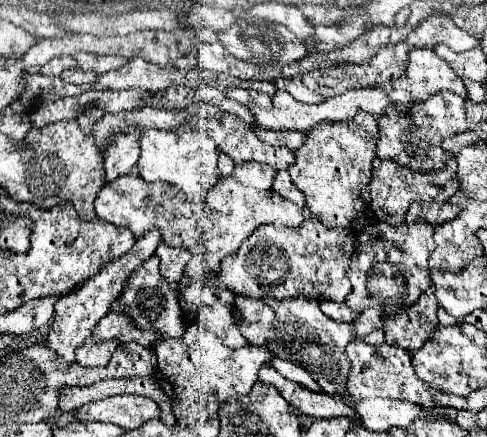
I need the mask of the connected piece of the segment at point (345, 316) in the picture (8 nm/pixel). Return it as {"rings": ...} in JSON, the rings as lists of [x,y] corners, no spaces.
{"rings":[[[322,299],[320,307],[322,307],[322,313],[326,313],[334,321],[352,323],[356,319],[356,313],[346,303],[326,303],[326,299]]]}

